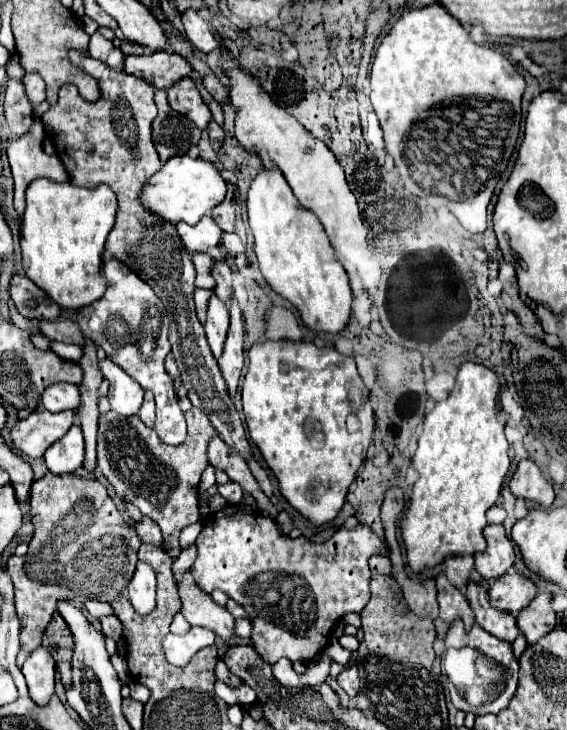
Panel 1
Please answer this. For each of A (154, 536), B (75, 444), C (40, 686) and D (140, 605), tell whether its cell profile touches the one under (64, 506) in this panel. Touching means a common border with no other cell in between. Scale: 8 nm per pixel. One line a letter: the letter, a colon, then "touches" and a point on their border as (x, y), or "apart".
A: touches (136, 533)
B: touches (60, 474)
C: touches (29, 653)
D: touches (131, 578)

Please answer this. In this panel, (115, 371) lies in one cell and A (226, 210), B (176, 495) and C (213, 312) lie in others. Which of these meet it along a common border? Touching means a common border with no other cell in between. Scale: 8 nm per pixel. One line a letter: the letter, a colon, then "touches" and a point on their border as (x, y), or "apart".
A: apart
B: touches (123, 414)
C: apart

